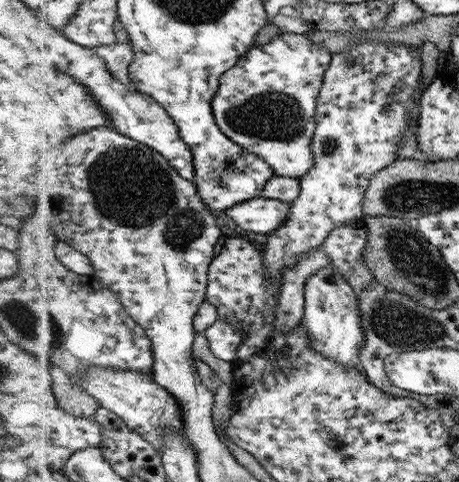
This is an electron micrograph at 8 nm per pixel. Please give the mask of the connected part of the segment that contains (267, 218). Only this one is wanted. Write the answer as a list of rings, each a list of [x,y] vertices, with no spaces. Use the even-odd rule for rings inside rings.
[[[262,196],[238,204],[226,213],[244,230],[268,235],[283,226],[290,210],[291,203]]]

